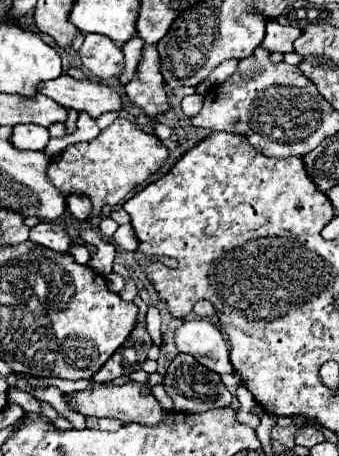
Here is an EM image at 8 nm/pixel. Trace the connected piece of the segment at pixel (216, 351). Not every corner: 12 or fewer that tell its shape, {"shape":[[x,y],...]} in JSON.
{"shape":[[211,320],[175,330],[179,352],[217,374],[235,372],[223,334]]}

